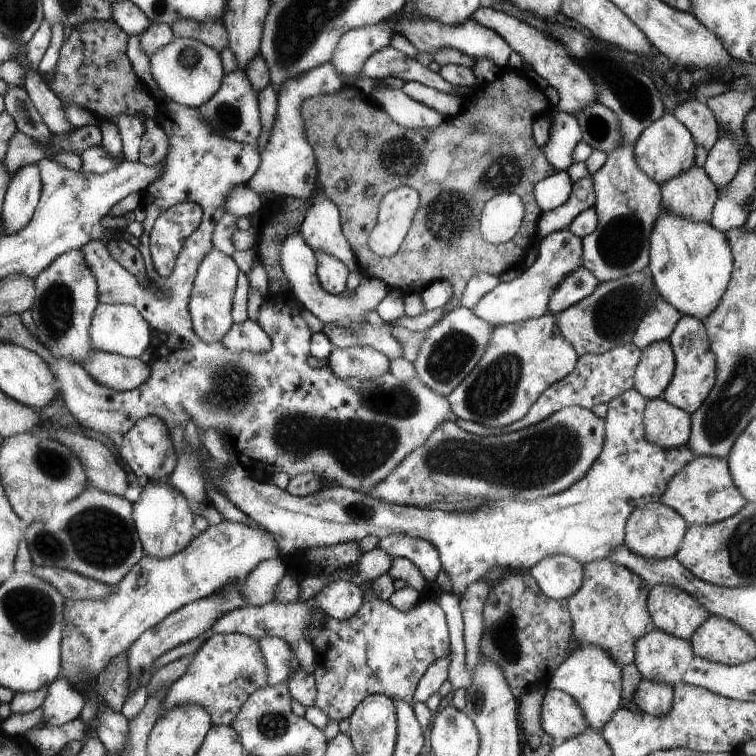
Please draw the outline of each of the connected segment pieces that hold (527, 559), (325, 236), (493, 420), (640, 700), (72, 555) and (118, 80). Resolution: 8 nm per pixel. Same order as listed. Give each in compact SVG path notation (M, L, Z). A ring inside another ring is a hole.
M635 388L621 392L607 404L603 450L589 472L567 490L531 502L495 500L475 512L449 514L441 510L395 506L349 488L323 488L305 498L295 498L271 482L251 478L251 472L241 464L223 472L215 462L209 462L209 472L203 470L203 478L209 474L221 494L225 494L257 526L271 532L283 556L293 556L295 552L313 546L361 542L365 536L385 538L391 534L405 534L429 540L439 550L443 572L451 578L449 594L461 598L467 586L481 580L495 566L513 572L529 572L545 556L569 556L583 566L593 560L603 560L613 554L615 548L623 546L629 514L635 508L659 502L669 478L695 460L695 454L689 452L687 444L663 450L645 440L645 404L647 400Z
M333 62L321 64L317 68L313 68L311 72L301 74L301 78L293 78L287 80L285 86L281 88L281 94L277 98L277 116L269 134L269 142L263 146L261 152L261 162L257 172L249 178L247 186L255 192L275 192L277 196L285 196L285 198L295 198L299 206L307 208L305 218L299 226L299 232L303 236L303 240L307 242L307 246L313 252L325 252L331 254L335 258L339 258L343 264L347 264L349 272L359 270L357 268L357 260L355 254L347 242L347 238L343 236L341 230L341 214L337 204L333 204L327 194L323 192L323 188L317 182L319 170L317 170L317 158L315 152L311 148L311 144L307 142L307 134L305 134L305 120L301 116L301 104L307 98L313 96L325 96L325 94L333 94L343 86L343 80L337 72L337 68L333 66Z
M549 312L533 320L495 326L485 352L447 400L457 420L501 428L523 418L543 390L565 378L577 366L577 358L579 354L561 336Z
M641 680L633 702L639 706L639 710L643 714L655 716L655 718L665 718L671 712L675 694L673 694L673 686L669 684L657 684L657 682L649 682L649 680Z
M85 486L85 490L77 498L69 500L67 504L57 504L53 512L35 518L31 524L23 524L23 540L29 544L33 564L43 568L71 570L109 586L119 584L129 574L129 570L145 556L137 528L133 524L133 504L129 504L123 496L115 496L93 486Z
M113 20L81 22L65 38L59 50L57 74L51 80L49 88L63 104L79 104L95 114L99 120L113 120L115 116L135 116L143 112L149 118L157 118L159 104L157 100L139 90L139 78L133 72L131 60L127 56L129 34Z

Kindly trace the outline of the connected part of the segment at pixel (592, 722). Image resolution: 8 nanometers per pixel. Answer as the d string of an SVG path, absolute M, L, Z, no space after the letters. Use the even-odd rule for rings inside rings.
M597 646L575 648L573 654L569 654L563 660L563 664L559 664L555 668L547 688L549 690L563 690L569 696L573 696L573 700L577 702L577 706L583 712L583 720L587 722L587 728L601 734L601 730L609 722L609 718L621 708L619 706L619 702L623 700L621 698L621 666L617 666L607 656L607 652L603 652Z

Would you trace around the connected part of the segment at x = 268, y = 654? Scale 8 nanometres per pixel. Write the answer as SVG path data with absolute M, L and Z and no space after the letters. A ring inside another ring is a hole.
M261 638L259 642L261 658L265 664L267 674L267 686L277 686L281 682L287 682L289 678L289 654L291 648L281 638Z

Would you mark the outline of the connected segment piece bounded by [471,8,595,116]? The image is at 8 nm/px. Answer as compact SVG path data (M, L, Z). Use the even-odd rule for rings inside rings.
M477 8L471 18L475 22L479 22L481 26L489 28L489 30L495 30L513 50L513 54L521 54L525 62L529 62L533 66L533 72L543 78L547 82L547 86L553 86L557 92L559 92L559 100L557 100L557 108L567 112L567 114L575 114L577 110L581 110L583 106L587 104L593 104L595 102L595 84L593 80L589 78L589 74L579 66L575 64L575 60L569 58L569 54L565 52L565 48L551 40L547 34L543 34L541 30L525 24L525 22L519 22L511 16L505 16L493 8Z

